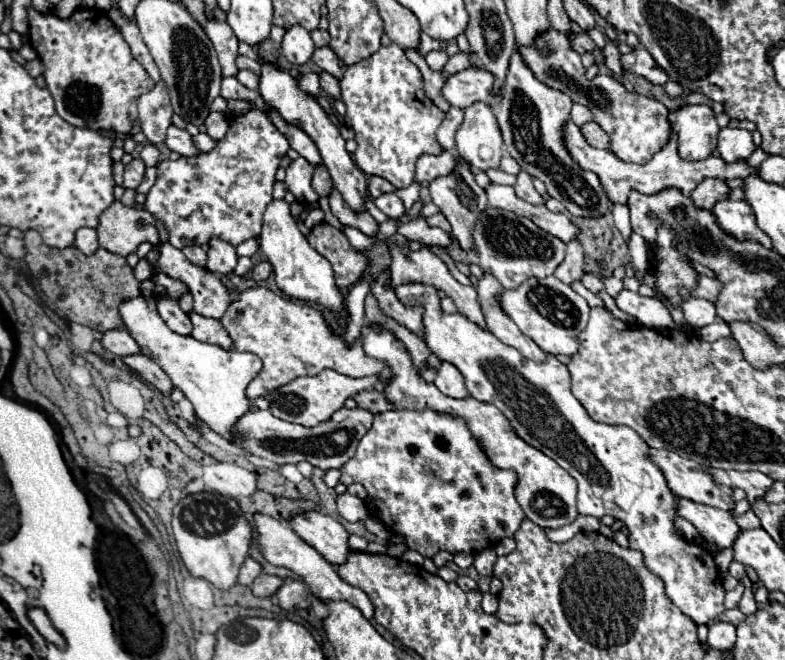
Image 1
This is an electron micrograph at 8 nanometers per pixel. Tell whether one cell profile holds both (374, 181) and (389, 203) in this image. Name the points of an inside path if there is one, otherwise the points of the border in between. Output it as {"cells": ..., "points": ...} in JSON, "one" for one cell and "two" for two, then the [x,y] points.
{"cells":"two","points":[[372,199],[378,198],[379,196],[382,196],[383,194],[389,192],[395,193]]}

